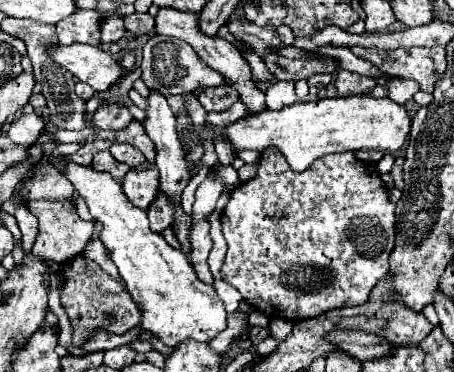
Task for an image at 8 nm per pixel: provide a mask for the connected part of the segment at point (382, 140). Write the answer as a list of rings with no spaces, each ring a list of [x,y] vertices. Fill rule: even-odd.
[[[349,95],[349,97],[325,97],[317,101],[299,101],[293,105],[287,105],[279,111],[261,111],[255,115],[249,115],[245,119],[239,119],[239,123],[231,123],[231,127],[211,127],[203,125],[207,133],[211,133],[213,141],[225,135],[233,151],[245,151],[245,149],[255,149],[255,151],[265,151],[267,147],[275,147],[283,153],[287,159],[289,167],[293,171],[305,171],[315,159],[329,155],[329,153],[341,153],[341,151],[359,151],[359,149],[379,149],[379,151],[397,151],[409,133],[411,119],[409,113],[403,105],[397,105],[391,99],[373,99],[365,95]]]

